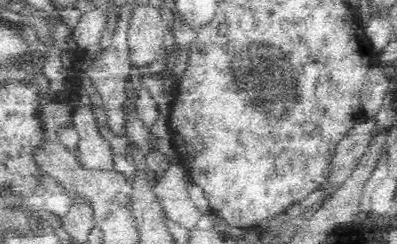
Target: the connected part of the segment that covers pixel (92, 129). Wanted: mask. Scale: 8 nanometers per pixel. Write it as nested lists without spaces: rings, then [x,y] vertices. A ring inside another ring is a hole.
[[[89,105],[72,112],[71,125],[79,134],[75,156],[86,170],[112,169],[112,148],[100,134],[93,109],[94,106]]]

